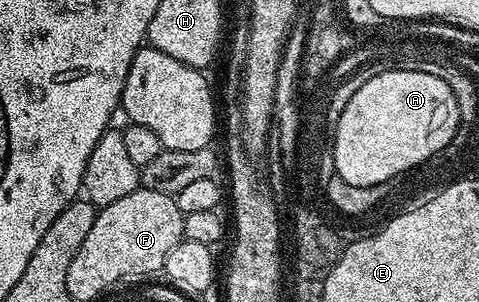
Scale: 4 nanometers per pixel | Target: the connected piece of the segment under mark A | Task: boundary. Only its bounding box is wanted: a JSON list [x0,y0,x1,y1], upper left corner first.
[336,71,455,186]

